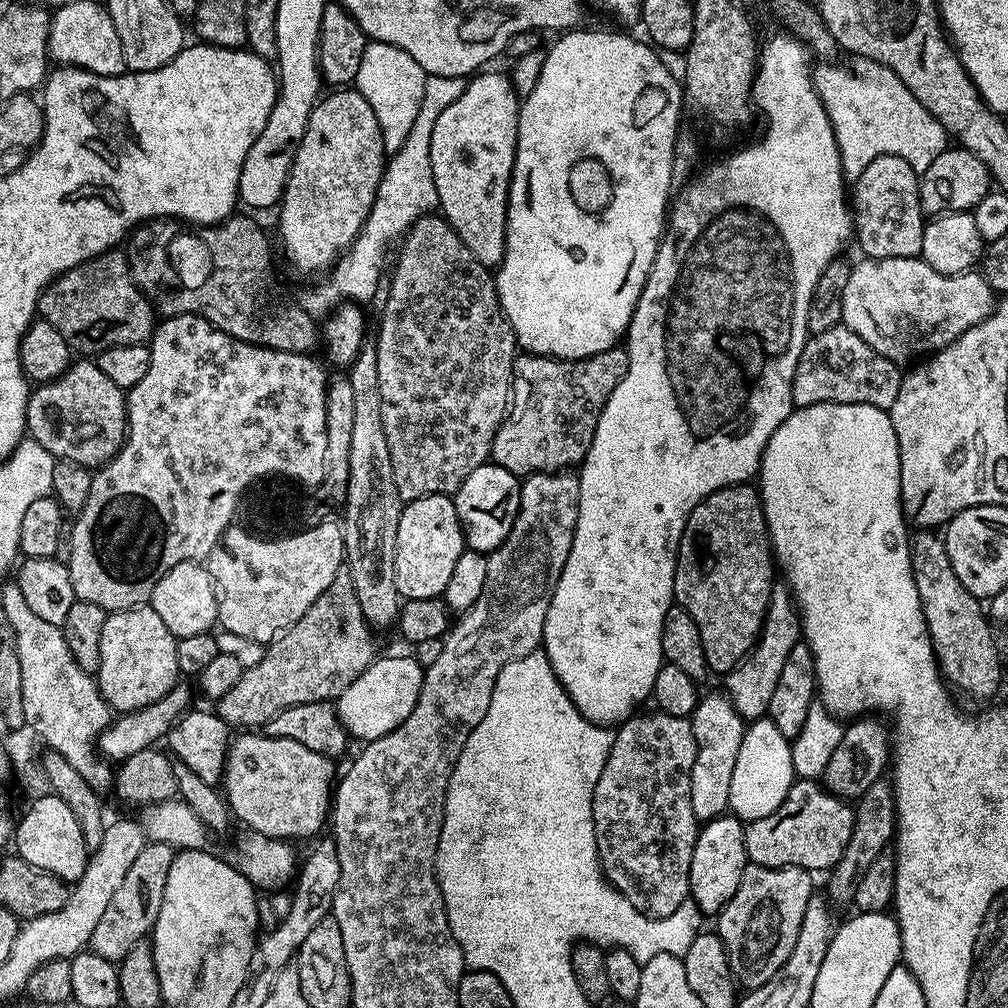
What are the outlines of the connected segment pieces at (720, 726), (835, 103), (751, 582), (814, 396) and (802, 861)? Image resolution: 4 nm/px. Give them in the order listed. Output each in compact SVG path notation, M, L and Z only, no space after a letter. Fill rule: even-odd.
M717 692L710 693L705 700L703 697L690 717L696 739L694 770L690 774L690 802L700 822L716 820L729 811L730 778L734 778L734 762L738 762L738 746L742 746L746 727L727 695Z
M832 64L822 65L817 72L815 69L811 77L812 87L832 123L845 181L856 181L880 155L898 155L908 160L915 172L922 174L938 154L945 152L949 133L897 76L885 75L884 100L870 81Z
M734 482L728 488L719 488L701 504L694 506L680 539L680 551L676 554L676 577L671 590L675 603L686 609L690 618L694 618L698 634L702 634L702 650L706 650L706 662L713 673L731 672L748 659L756 647L772 597L772 568L772 541L768 539L759 491L751 483Z
M837 326L809 335L804 343L802 358L794 370L792 402L796 408L805 408L818 402L842 402L843 404L869 404L891 409L898 398L902 379L901 365L895 360L878 354L854 330Z
M797 779L774 814L764 814L744 830L744 849L749 861L767 868L835 868L846 842L850 842L854 808L815 779Z

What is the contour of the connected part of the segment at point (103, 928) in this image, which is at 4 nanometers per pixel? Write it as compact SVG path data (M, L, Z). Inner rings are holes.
M145 843L138 858L134 858L130 868L126 870L124 881L118 886L118 890L114 890L106 910L102 910L102 918L98 918L98 924L90 934L87 947L91 952L107 960L119 962L135 944L141 943L149 935L162 906L166 874L172 865L173 855L174 848L171 844Z

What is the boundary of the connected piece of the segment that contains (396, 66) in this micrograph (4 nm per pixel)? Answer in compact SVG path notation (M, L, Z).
M369 41L362 56L354 84L370 102L383 134L385 153L397 152L410 134L421 109L427 72L402 49L388 43Z

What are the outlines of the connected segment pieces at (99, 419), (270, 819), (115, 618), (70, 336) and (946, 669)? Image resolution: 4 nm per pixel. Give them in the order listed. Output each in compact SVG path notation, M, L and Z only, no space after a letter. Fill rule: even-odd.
M91 359L78 360L63 376L31 389L26 428L57 461L103 466L126 439L126 392L114 386Z
M240 734L231 741L226 763L222 773L224 779L223 795L226 803L233 813L248 823L251 831L275 840L291 841L292 836L315 837L320 827L325 827L330 816L330 809L334 803L334 781L338 771L334 765L333 757L325 756L318 750L310 750L310 746L302 746L302 742L294 742L290 738L260 734Z
M150 606L123 608L121 612L109 612L105 615L100 638L100 658L94 668L94 679L109 708L123 714L158 702L176 683L182 674L178 670L176 654L177 637L158 618L158 614Z
M120 250L104 252L57 276L40 295L38 312L58 330L58 334L62 334L62 338L66 338L69 348L80 354L95 354L110 346L151 341L158 327L154 305L140 291L129 268L128 257Z
M920 530L917 533L914 536L912 571L916 575L924 616L928 619L928 630L932 634L943 675L972 696L992 696L1000 680L1000 656L996 653L989 613L985 605L984 608L980 605L983 604L981 597L962 586L950 562L945 541L940 536L936 537L937 533L932 530Z

